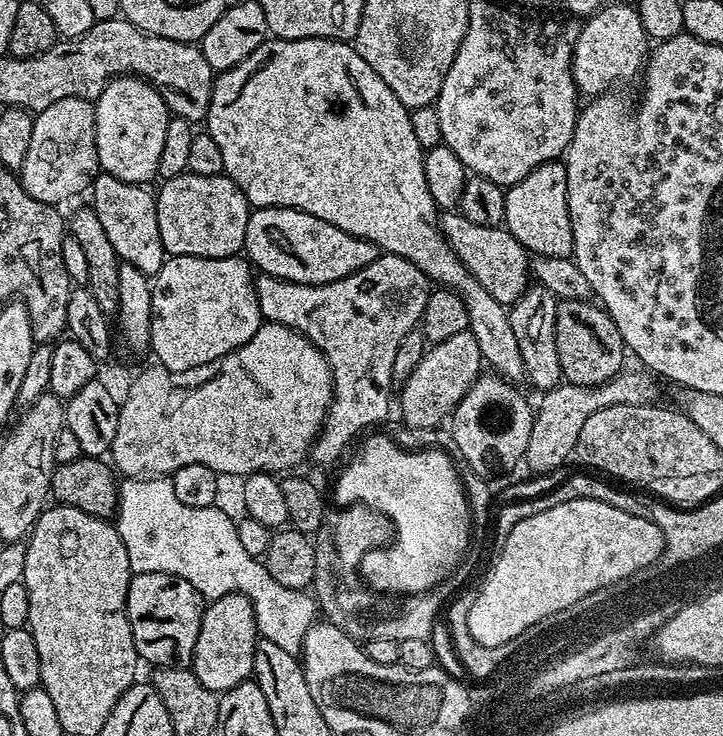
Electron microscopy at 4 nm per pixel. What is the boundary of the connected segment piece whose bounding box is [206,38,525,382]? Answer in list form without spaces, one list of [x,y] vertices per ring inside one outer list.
[[[269,38],[265,40],[262,46],[258,46],[258,50],[254,50],[254,54],[250,54],[250,58],[238,62],[238,66],[219,73],[213,79],[210,106],[206,117],[206,131],[210,134],[210,138],[214,138],[222,154],[223,175],[230,177],[236,183],[238,190],[242,190],[242,194],[252,208],[302,210],[306,214],[314,214],[314,218],[322,218],[322,222],[330,226],[338,226],[338,230],[346,230],[346,234],[370,241],[381,253],[401,256],[414,262],[414,266],[418,266],[418,270],[422,270],[422,274],[426,274],[429,281],[435,282],[441,288],[449,288],[462,298],[468,314],[468,331],[474,334],[478,342],[481,361],[487,367],[489,364],[492,367],[489,369],[495,375],[504,377],[505,380],[520,382],[525,379],[522,355],[518,350],[518,339],[514,335],[513,327],[510,326],[509,309],[502,302],[498,302],[498,298],[494,298],[494,294],[490,294],[490,290],[486,290],[486,286],[482,286],[482,282],[478,282],[478,278],[474,278],[470,270],[466,270],[464,263],[456,257],[454,250],[448,245],[444,231],[440,229],[438,209],[434,198],[430,198],[430,190],[426,186],[426,170],[424,169],[426,149],[421,146],[414,134],[411,111],[402,102],[398,102],[398,94],[394,94],[394,90],[390,90],[390,86],[386,86],[386,82],[382,82],[382,78],[378,78],[378,74],[374,74],[370,66],[366,66],[366,62],[356,53],[351,43],[322,38],[298,38],[297,40]]]

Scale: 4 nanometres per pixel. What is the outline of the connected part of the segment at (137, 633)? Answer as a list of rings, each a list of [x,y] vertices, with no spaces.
[[[165,572],[135,573],[128,587],[128,621],[141,661],[149,660],[149,665],[158,668],[189,667],[205,607],[204,597],[186,582],[186,578]]]

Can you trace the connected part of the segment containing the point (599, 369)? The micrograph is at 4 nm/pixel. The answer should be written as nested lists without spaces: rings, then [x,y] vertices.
[[[562,300],[557,306],[557,348],[563,379],[570,384],[601,384],[625,367],[626,349],[614,318],[599,303]]]

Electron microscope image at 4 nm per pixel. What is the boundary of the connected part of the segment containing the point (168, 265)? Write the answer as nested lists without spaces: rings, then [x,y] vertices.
[[[243,255],[226,258],[168,256],[162,270],[152,280],[152,342],[151,355],[156,355],[161,368],[173,374],[192,372],[195,368],[215,365],[238,346],[250,342],[260,328],[262,317],[258,306],[254,268]]]

